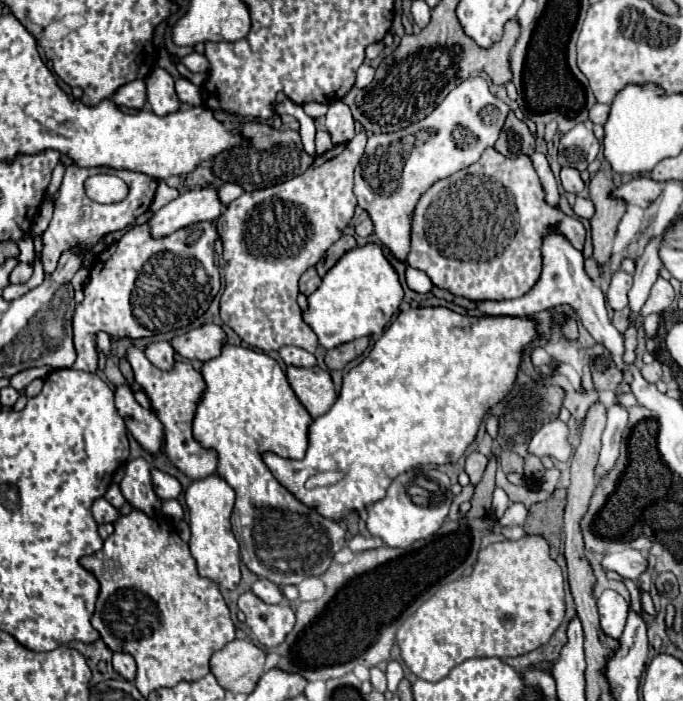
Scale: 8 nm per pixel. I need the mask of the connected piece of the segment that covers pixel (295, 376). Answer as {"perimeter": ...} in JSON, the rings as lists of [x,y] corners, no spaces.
{"perimeter":[[[319,366],[311,368],[287,368],[287,380],[301,400],[301,404],[307,408],[307,412],[317,418],[323,416],[335,402],[335,388],[331,382],[331,376],[327,370],[321,370]]]}

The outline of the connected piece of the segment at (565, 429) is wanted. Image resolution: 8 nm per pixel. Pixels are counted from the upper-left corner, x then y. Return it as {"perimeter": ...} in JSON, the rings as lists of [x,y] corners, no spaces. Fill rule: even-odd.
{"perimeter":[[[553,420],[545,424],[529,444],[529,452],[535,456],[551,456],[555,460],[567,462],[571,458],[571,444],[569,444],[569,426],[561,420]]]}

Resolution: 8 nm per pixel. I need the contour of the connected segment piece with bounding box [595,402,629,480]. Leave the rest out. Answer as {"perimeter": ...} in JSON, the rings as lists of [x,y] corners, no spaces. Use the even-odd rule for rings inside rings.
{"perimeter":[[[613,402],[607,408],[607,426],[603,432],[603,446],[601,446],[601,454],[599,454],[599,462],[595,468],[595,476],[597,480],[605,478],[613,468],[615,462],[619,458],[619,450],[627,429],[629,416],[627,416],[627,408],[619,402]]]}

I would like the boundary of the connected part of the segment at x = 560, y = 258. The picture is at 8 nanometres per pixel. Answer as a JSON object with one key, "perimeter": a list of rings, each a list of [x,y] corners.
{"perimeter":[[[549,228],[549,232],[543,238],[541,252],[543,252],[541,278],[537,280],[537,284],[527,294],[523,294],[521,298],[515,298],[515,300],[501,300],[501,302],[483,300],[483,302],[477,302],[477,308],[483,314],[489,314],[489,316],[497,316],[497,314],[501,314],[501,316],[533,316],[533,314],[537,314],[545,308],[553,308],[553,306],[559,306],[559,304],[569,304],[579,314],[579,318],[581,318],[583,326],[589,330],[589,334],[613,354],[613,360],[615,360],[617,368],[623,370],[625,368],[625,364],[621,360],[623,336],[609,322],[607,308],[605,308],[605,296],[595,286],[595,282],[587,276],[587,272],[583,268],[581,252],[557,228]]]}

